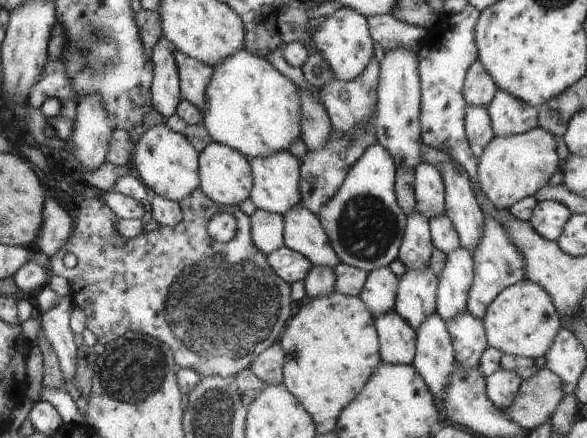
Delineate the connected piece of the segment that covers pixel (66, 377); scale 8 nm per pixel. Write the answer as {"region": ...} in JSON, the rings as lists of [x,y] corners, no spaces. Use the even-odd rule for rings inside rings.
{"region":[[[64,297],[61,302],[46,312],[37,314],[40,327],[43,327],[49,343],[57,354],[63,381],[73,381],[77,375],[77,352],[74,333],[69,326],[69,315],[72,311],[70,298]]]}

